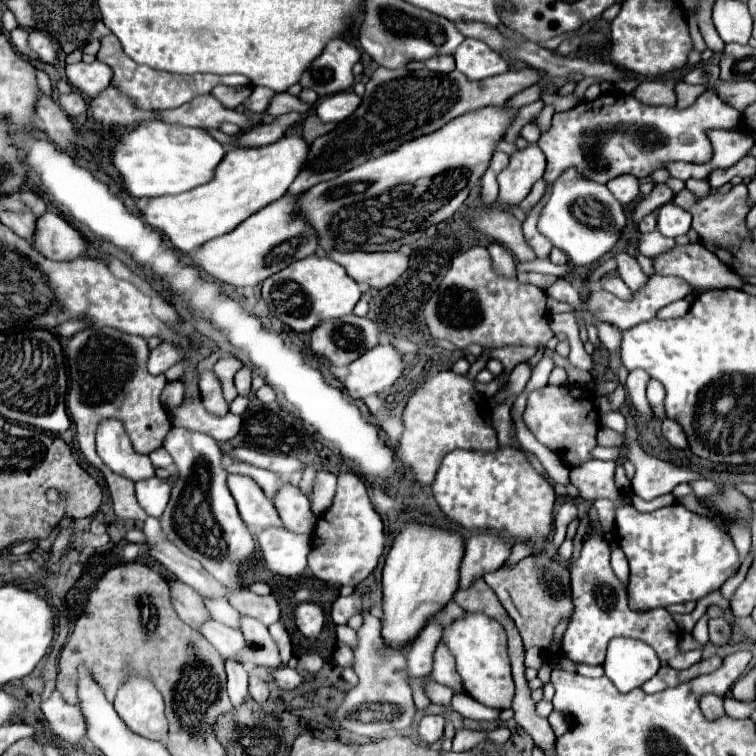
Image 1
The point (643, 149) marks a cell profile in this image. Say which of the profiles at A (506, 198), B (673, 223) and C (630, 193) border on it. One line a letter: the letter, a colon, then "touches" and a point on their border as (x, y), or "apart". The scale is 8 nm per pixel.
A: touches (544, 157)
B: apart
C: touches (622, 174)

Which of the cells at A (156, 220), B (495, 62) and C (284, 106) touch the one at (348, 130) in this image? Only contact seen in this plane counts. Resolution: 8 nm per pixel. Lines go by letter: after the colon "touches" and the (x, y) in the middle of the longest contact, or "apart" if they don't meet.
A: touches (301, 171)
B: touches (481, 79)
C: apart

